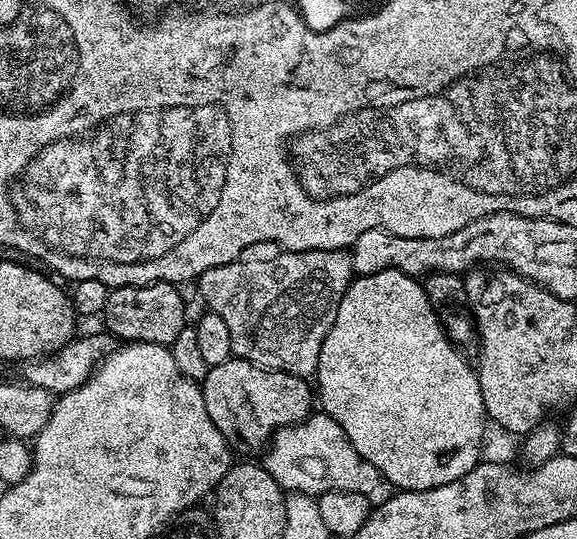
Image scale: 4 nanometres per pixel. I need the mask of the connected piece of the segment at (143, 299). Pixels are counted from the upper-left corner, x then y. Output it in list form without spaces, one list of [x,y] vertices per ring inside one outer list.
[[[149,283],[135,287],[115,287],[108,297],[108,305],[101,318],[106,319],[105,330],[115,340],[131,343],[160,343],[172,345],[180,329],[188,325],[188,305],[180,299],[177,286],[172,283]]]

